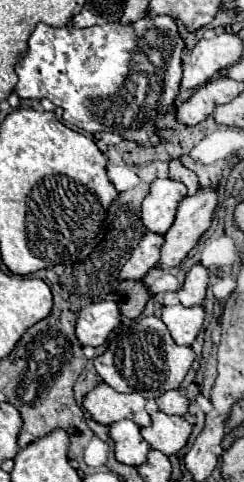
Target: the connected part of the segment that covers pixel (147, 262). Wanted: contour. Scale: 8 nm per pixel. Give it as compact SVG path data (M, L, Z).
M145 234L141 238L139 246L133 250L131 258L121 268L119 278L121 280L141 280L151 268L157 266L159 256L161 256L161 252L159 252L161 244L163 244L161 234Z

